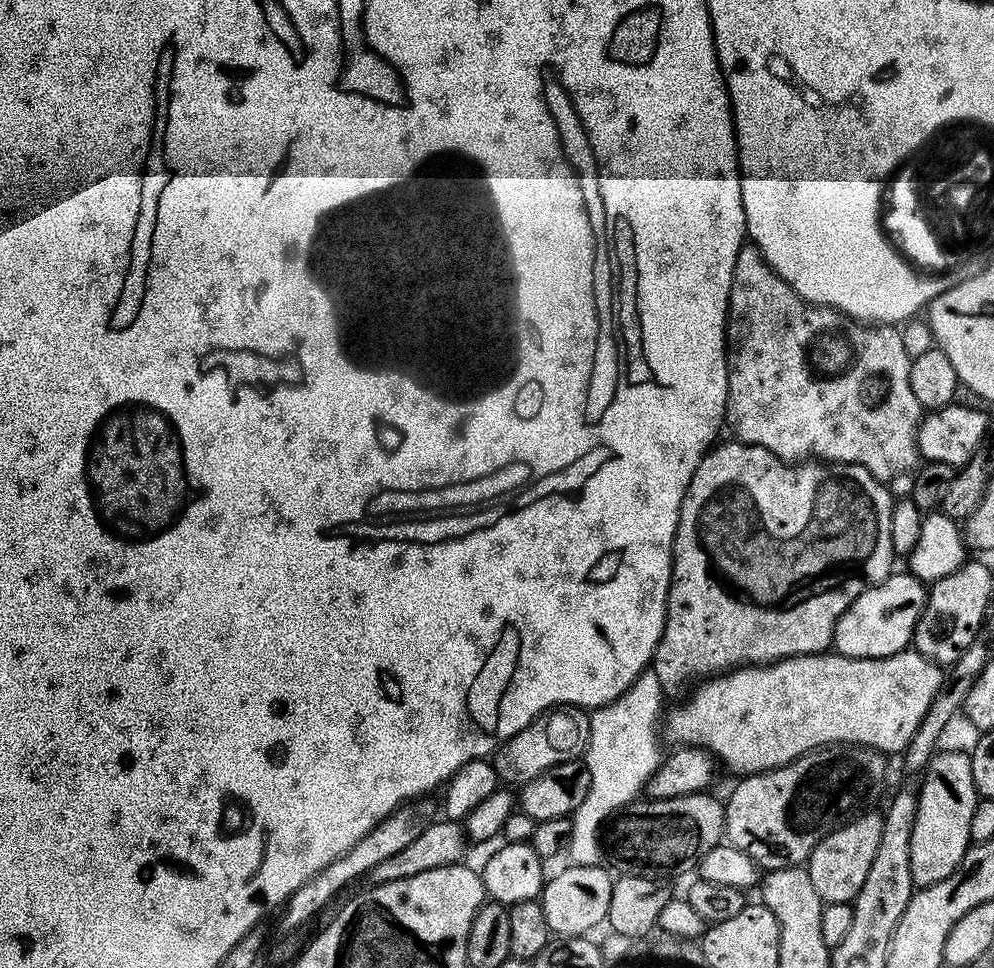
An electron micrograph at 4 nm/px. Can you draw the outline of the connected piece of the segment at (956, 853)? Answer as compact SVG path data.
M937 751L924 768L922 778L924 781L918 784L916 817L910 838L910 874L916 888L942 882L942 878L954 874L970 847L970 818L974 818L978 799L972 757L967 752Z

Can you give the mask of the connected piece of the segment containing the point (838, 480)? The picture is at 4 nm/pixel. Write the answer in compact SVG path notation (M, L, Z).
M723 442L717 443L704 453L704 457L698 462L698 466L694 470L694 478L690 478L690 486L686 490L686 494L680 503L680 517L678 518L678 526L676 527L676 537L672 543L672 585L668 591L668 613L664 619L664 633L660 635L660 644L656 648L656 654L653 656L650 665L655 674L658 674L658 680L661 683L663 691L668 694L678 691L691 676L700 676L696 678L708 678L713 674L720 674L725 670L731 670L741 666L771 664L778 660L785 660L788 656L814 656L827 653L832 644L832 635L836 629L838 618L851 606L854 602L854 598L861 596L867 588L881 584L887 576L893 575L894 572L894 567L892 568L894 553L892 550L892 535L890 534L890 518L892 517L894 497L888 492L888 485L885 481L874 478L874 474L870 474L870 470L866 470L861 464L834 464L815 458L809 458L803 462L789 462L778 458L770 450L766 450L762 446L741 444L739 442L731 443L732 444L723 444Z

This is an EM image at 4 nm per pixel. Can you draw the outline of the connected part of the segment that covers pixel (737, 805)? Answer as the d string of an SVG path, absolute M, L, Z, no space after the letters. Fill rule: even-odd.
M829 744L813 748L805 756L791 760L781 768L737 779L736 789L724 804L724 836L727 843L742 850L742 854L749 856L764 870L803 865L822 837L837 827L838 822L847 821L861 807L860 800L866 799L883 782L884 760L885 753L867 748L864 744Z

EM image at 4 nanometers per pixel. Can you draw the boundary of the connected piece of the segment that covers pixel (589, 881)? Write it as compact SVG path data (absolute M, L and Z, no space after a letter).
M597 864L595 866L577 866L567 865L568 868L558 873L554 878L549 877L545 881L544 887L541 889L540 903L543 906L543 913L546 914L546 922L549 931L556 936L580 936L590 932L594 926L605 923L607 919L610 894L613 893L613 877L609 875L602 867Z

